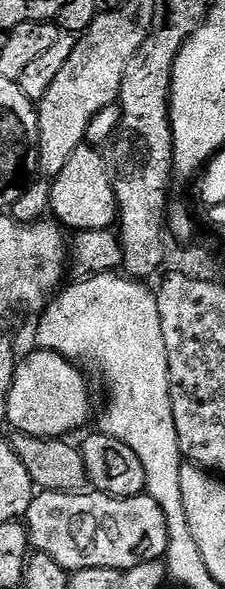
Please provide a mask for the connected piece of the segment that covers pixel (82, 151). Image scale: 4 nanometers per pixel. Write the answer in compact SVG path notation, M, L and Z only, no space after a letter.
M81 146L74 158L66 164L66 170L56 176L50 184L52 189L51 215L57 216L65 229L78 232L104 232L117 223L118 205L112 189L109 165L100 157L101 153L91 146Z

